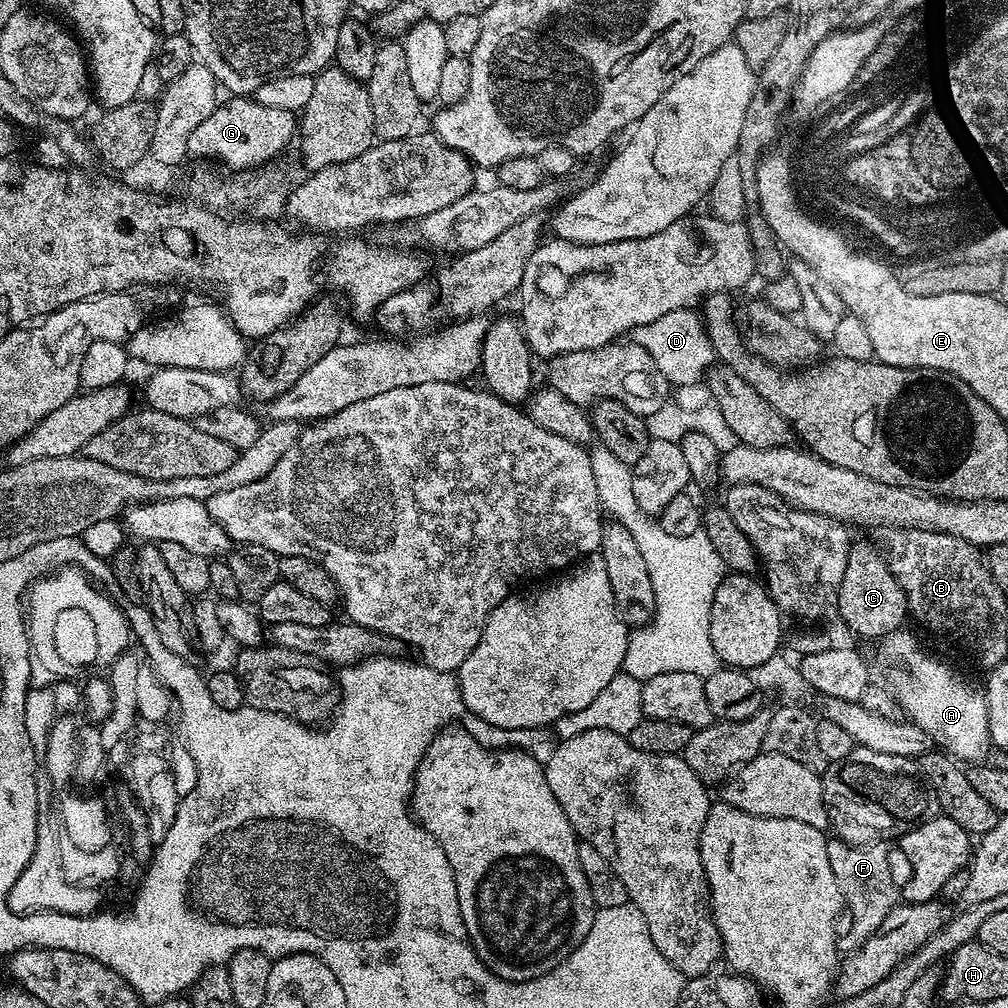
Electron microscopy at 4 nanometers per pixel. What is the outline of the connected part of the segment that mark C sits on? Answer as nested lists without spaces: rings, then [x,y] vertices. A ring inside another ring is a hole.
[[[860,540],[851,545],[848,550],[848,561],[846,562],[846,574],[842,574],[842,586],[838,586],[838,606],[836,607],[839,619],[844,619],[844,624],[852,632],[857,632],[860,636],[865,636],[868,640],[879,641],[881,638],[888,636],[891,632],[897,631],[900,624],[905,619],[909,619],[910,613],[906,594],[902,586],[894,578],[890,570],[885,553],[880,552],[872,544]]]

